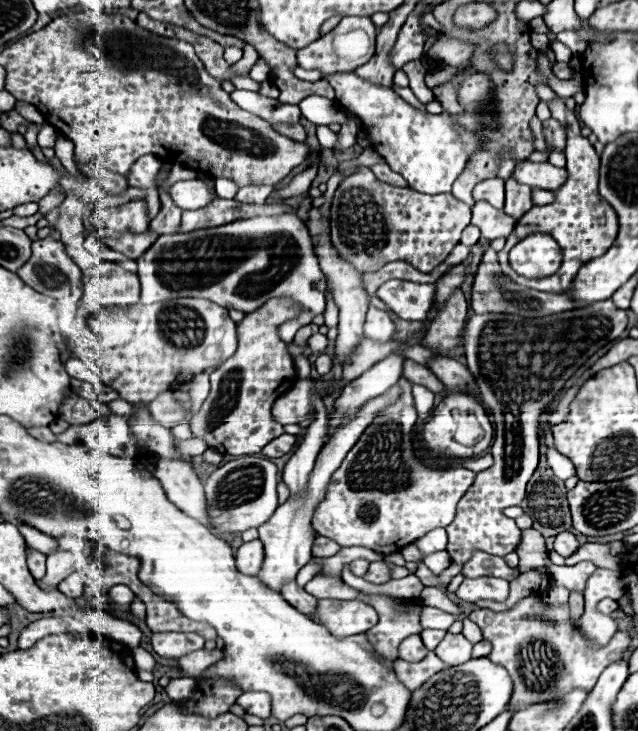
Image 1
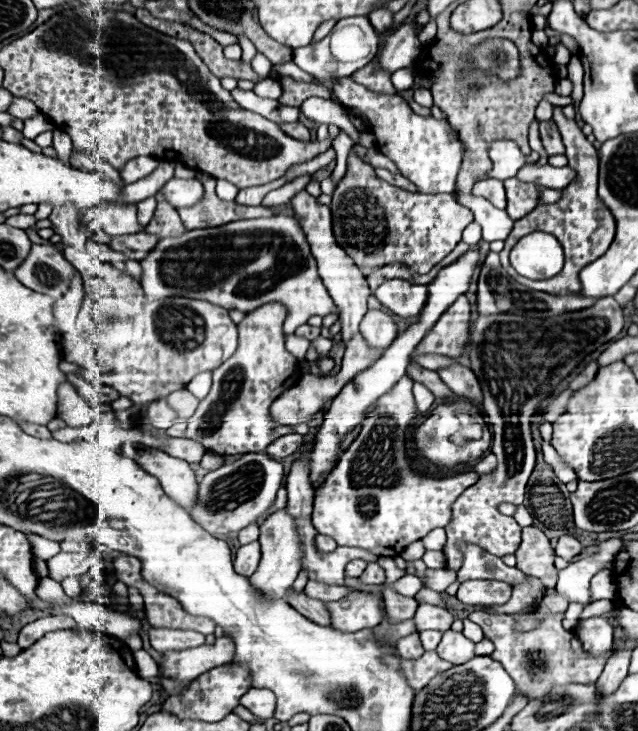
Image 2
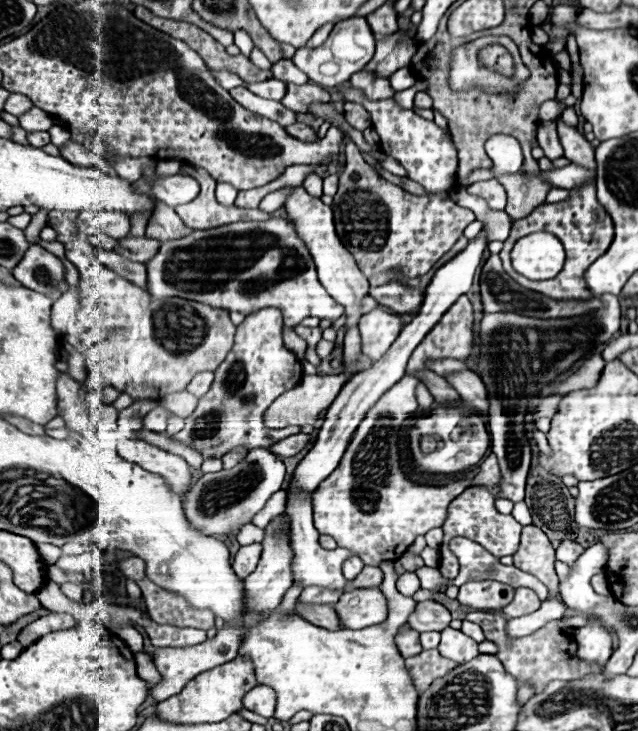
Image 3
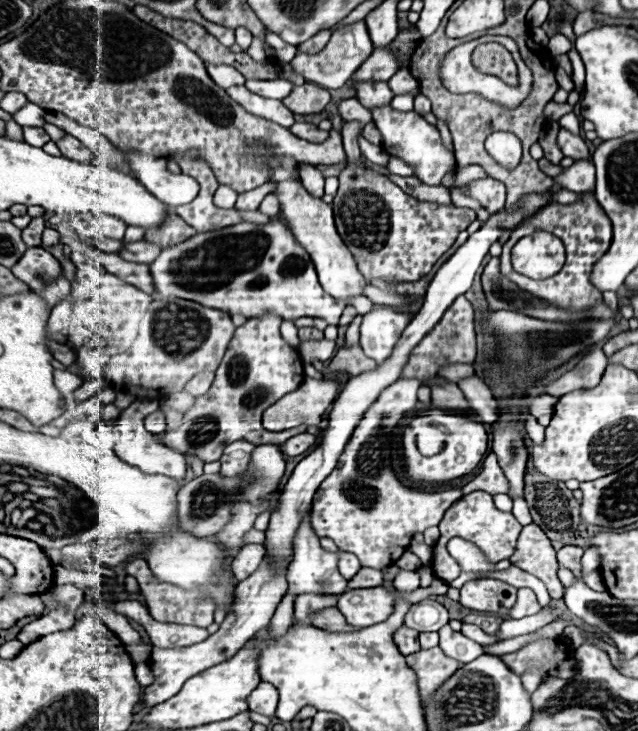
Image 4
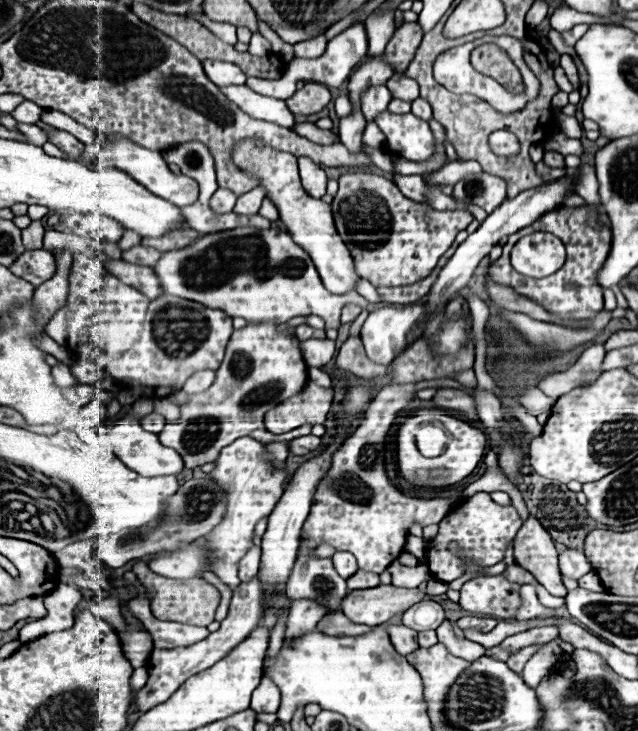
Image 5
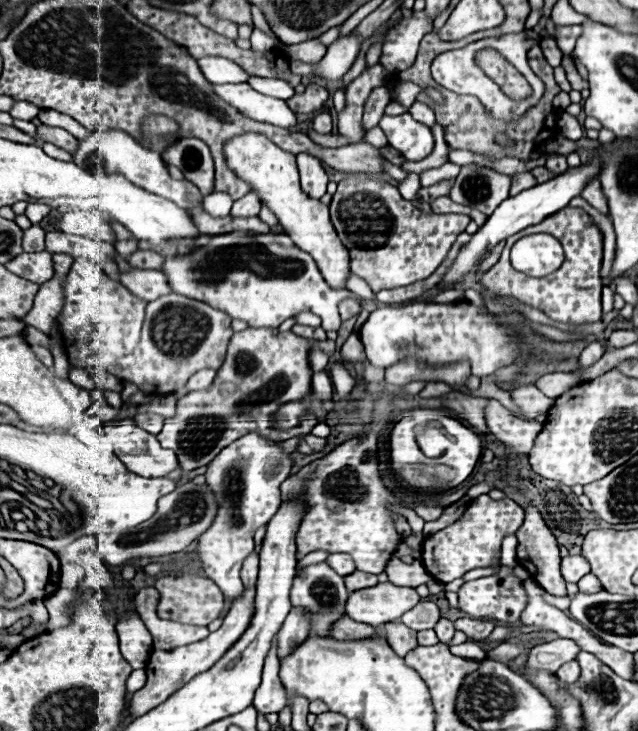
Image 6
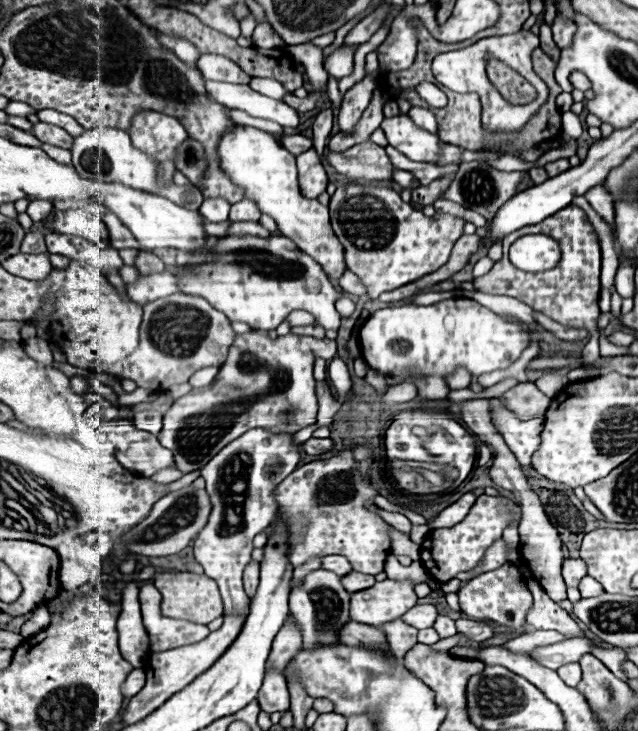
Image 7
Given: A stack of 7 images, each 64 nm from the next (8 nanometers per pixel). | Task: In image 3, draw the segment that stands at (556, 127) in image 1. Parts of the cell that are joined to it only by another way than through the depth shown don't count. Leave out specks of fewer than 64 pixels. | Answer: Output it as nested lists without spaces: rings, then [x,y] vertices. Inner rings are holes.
[[[554,120],[540,124],[540,128],[538,128],[538,144],[544,150],[546,158],[550,158],[550,160],[556,160],[556,158],[560,158],[564,154],[562,152],[562,146],[558,142],[556,122]]]

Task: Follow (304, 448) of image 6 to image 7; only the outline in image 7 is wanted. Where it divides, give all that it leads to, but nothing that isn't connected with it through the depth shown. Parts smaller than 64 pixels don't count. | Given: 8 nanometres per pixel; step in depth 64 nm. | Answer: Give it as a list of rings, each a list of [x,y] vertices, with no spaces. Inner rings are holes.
[[[310,438],[310,440],[306,440],[306,442],[302,444],[302,448],[304,448],[306,454],[316,456],[316,454],[330,452],[330,450],[334,448],[334,442],[332,442],[330,438]]]

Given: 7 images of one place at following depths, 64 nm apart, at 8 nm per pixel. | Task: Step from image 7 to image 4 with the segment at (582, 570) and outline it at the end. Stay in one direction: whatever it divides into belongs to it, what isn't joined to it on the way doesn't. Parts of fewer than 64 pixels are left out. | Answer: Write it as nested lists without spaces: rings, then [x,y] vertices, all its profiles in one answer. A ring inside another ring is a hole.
[[[564,546],[558,550],[558,562],[562,568],[572,570],[574,576],[580,576],[580,568],[582,568],[582,554],[584,550],[578,546]]]

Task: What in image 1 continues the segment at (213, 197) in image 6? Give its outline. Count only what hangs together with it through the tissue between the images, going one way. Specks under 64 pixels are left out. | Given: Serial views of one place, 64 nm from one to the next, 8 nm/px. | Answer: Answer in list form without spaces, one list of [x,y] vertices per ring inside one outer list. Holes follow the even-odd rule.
[[[214,178],[214,182],[216,182],[216,196],[218,198],[226,198],[226,200],[232,200],[234,196],[236,196],[236,192],[238,192],[238,186],[232,182],[232,180],[228,180],[228,178]]]

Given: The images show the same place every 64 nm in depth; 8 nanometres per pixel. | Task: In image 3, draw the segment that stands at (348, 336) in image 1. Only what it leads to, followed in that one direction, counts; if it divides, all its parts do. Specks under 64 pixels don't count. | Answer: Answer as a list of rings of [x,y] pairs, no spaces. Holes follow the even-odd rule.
[[[296,186],[290,194],[288,200],[284,202],[284,208],[288,212],[288,220],[294,224],[298,236],[304,240],[304,244],[308,246],[316,270],[318,270],[318,278],[322,282],[322,286],[326,288],[326,292],[346,308],[346,328],[352,328],[358,324],[360,314],[360,300],[364,296],[368,296],[368,278],[358,270],[356,262],[352,260],[352,254],[340,244],[336,232],[334,232],[334,218],[332,218],[332,208],[328,204],[324,204],[320,198],[310,196],[302,186]]]

